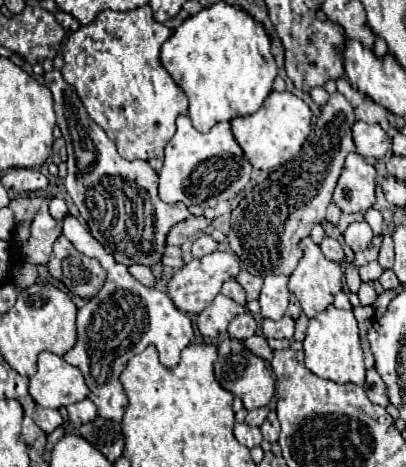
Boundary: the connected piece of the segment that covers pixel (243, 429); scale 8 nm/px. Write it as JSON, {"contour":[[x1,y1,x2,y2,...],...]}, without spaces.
{"contour":[[236,423,236,425,234,425,234,435,236,435,236,439,238,439,242,445,246,445,248,449,258,447,258,445,262,443,262,433,260,433,260,429,258,429,258,427,250,427,250,425,246,425,246,423]]}

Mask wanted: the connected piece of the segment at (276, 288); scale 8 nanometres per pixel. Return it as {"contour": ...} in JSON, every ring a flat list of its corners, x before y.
{"contour":[[270,275,264,279,262,293,260,293,260,307,262,317,268,319,282,319,288,309,288,277,284,275]]}

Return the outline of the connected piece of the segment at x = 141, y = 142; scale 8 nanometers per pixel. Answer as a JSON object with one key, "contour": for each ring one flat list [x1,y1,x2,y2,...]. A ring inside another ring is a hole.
{"contour":[[142,5,132,11,112,11,104,9,96,15,90,25,82,25,78,31,70,33,64,47,64,79,78,91,88,115,108,133,108,137,116,143,118,153,132,161,132,159,164,159,164,147,176,133,176,117,188,111,188,97,186,93,174,83,170,73,160,63,160,47,170,37,170,29,158,23,152,17,150,5]]}

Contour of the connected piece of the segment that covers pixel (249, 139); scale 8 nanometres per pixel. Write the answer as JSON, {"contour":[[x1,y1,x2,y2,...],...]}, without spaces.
{"contour":[[272,91,256,113,232,119,232,133,240,147,244,149,252,167,271,172,276,170,278,165,284,165,286,161,292,160,294,155,300,153,304,141,312,131,310,121,312,111,300,97,292,95,290,91,282,93]]}

